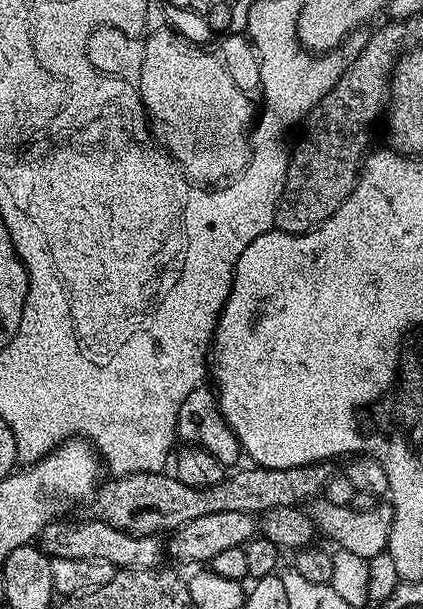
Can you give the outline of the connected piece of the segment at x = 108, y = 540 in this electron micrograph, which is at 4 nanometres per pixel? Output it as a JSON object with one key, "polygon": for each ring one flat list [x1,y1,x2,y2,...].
{"polygon":[[84,520,81,524,60,524,64,522,53,522,45,526,39,537,39,547,43,548,50,558,82,558,83,560,105,560,116,567,122,568,156,568,160,559,165,559,166,548,159,535,155,536,131,536,128,532,118,530,99,520]]}

